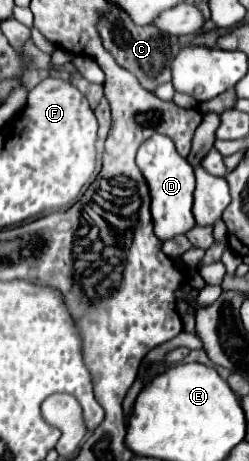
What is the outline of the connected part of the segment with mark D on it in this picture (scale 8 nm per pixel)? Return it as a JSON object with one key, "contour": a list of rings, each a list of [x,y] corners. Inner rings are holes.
{"contour":[[[152,135],[144,141],[136,155],[136,165],[142,171],[150,189],[150,213],[154,221],[154,233],[158,239],[166,241],[180,233],[188,233],[196,225],[192,217],[192,193],[194,193],[194,171],[184,157],[174,149],[174,143],[166,135]]]}

